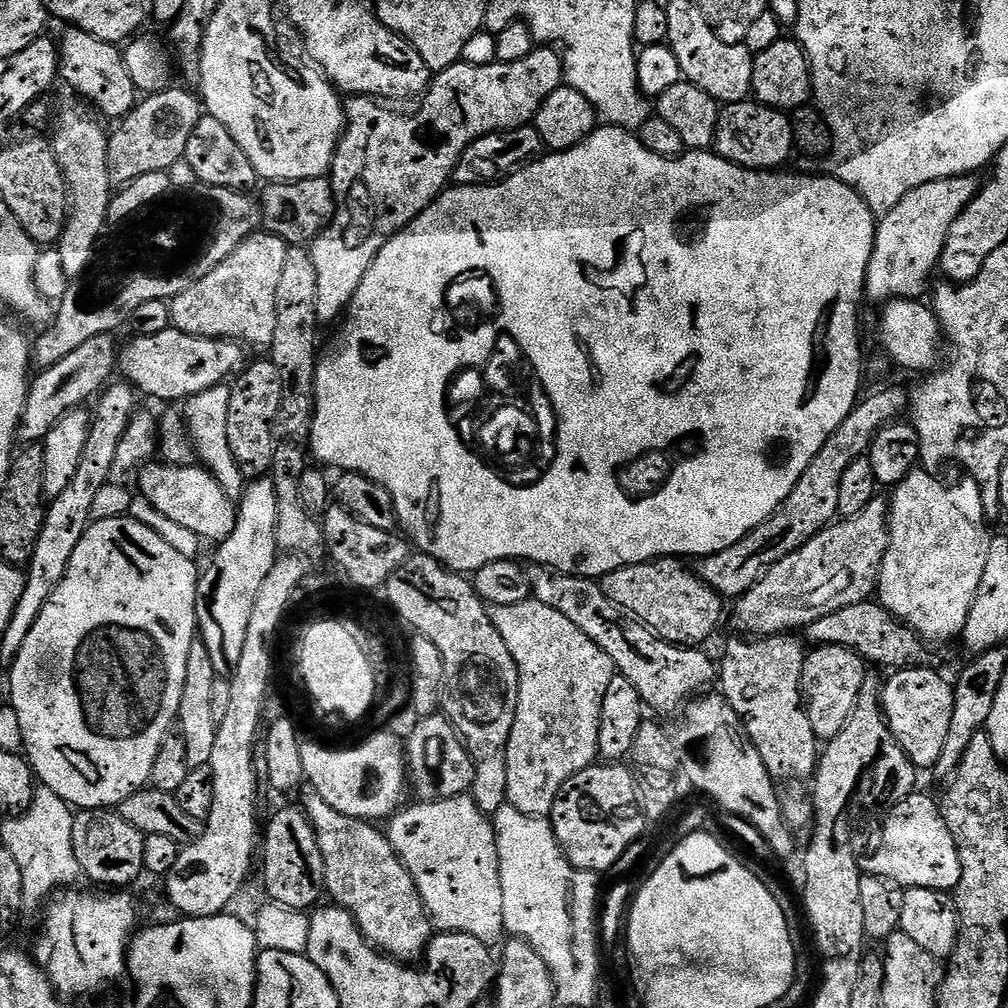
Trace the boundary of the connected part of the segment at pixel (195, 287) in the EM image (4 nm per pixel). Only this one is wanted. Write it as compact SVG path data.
M258 230L253 236L248 236L234 250L234 254L224 257L206 278L191 284L182 294L171 300L172 327L191 336L209 336L211 340L238 340L245 346L251 344L271 345L274 338L274 297L278 295L278 277L286 267L286 254L290 245L276 233Z

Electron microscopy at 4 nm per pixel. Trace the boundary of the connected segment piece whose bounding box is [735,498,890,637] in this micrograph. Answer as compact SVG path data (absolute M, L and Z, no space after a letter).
M887 499L872 500L870 506L866 506L866 510L862 510L857 516L837 519L798 550L767 569L762 579L735 601L736 624L744 631L741 633L751 634L753 637L786 634L813 624L819 616L834 614L834 610L854 606L863 600L872 600L880 582L882 562L888 549L889 507Z

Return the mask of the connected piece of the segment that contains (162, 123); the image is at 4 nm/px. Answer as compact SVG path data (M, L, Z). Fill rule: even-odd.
M169 86L162 92L145 95L129 116L111 129L108 138L108 161L113 185L127 186L138 178L155 172L168 172L183 161L186 142L194 134L202 115L202 104L195 91Z

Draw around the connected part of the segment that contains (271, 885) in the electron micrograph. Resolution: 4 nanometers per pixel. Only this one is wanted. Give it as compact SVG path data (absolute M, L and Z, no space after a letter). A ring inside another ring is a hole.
M303 807L280 808L268 820L268 825L262 828L262 856L264 852L264 888L268 891L267 899L273 904L284 908L312 910L321 903L320 892L325 891L324 863L322 850L318 850L318 838L314 826L308 820Z

